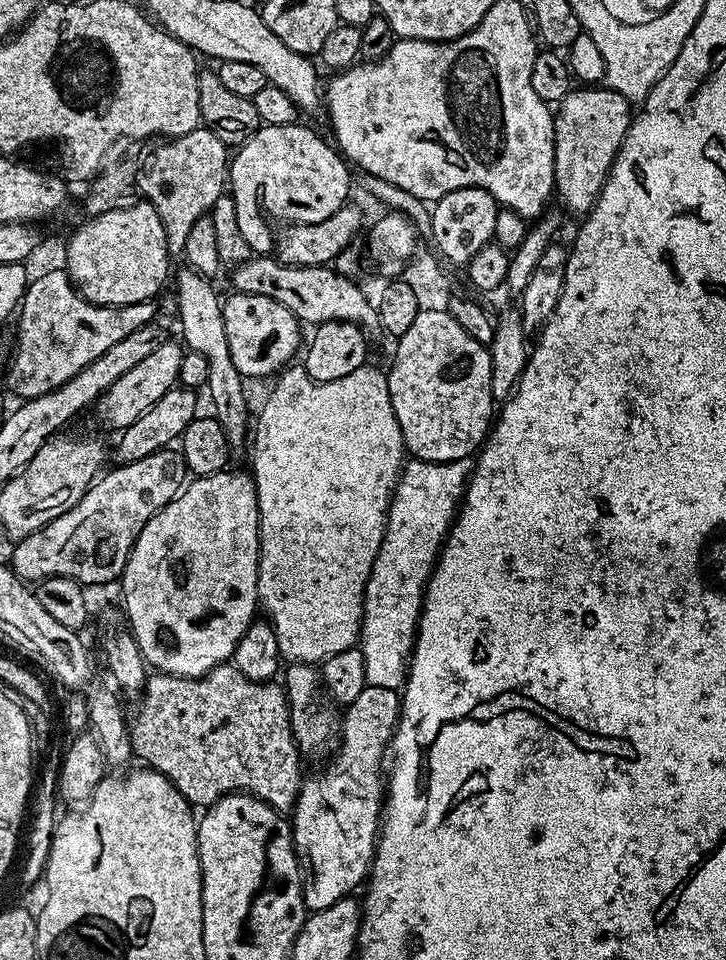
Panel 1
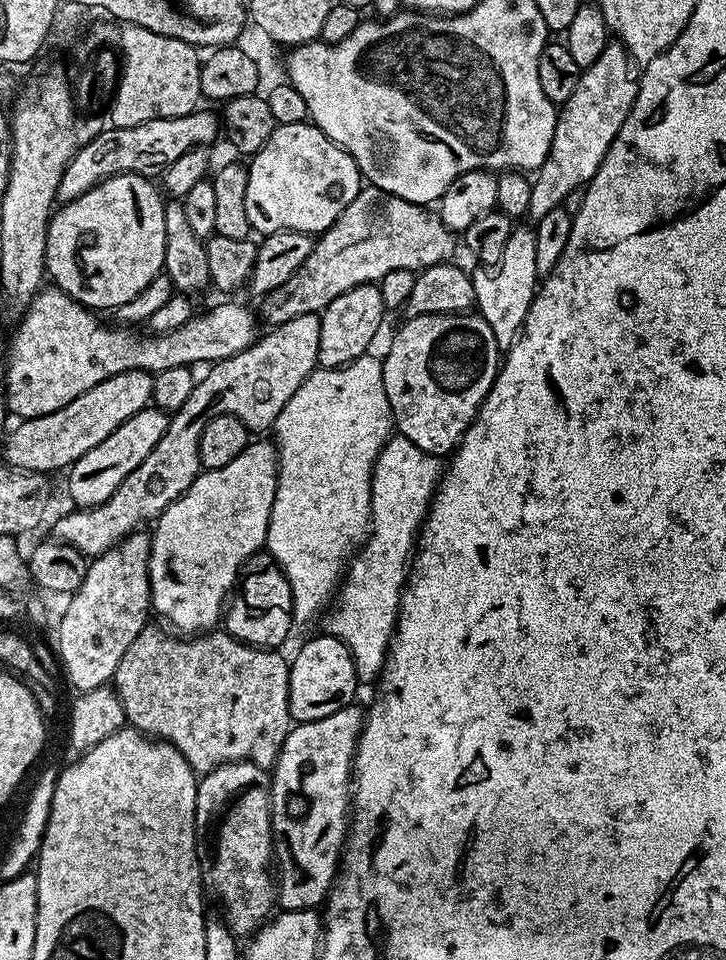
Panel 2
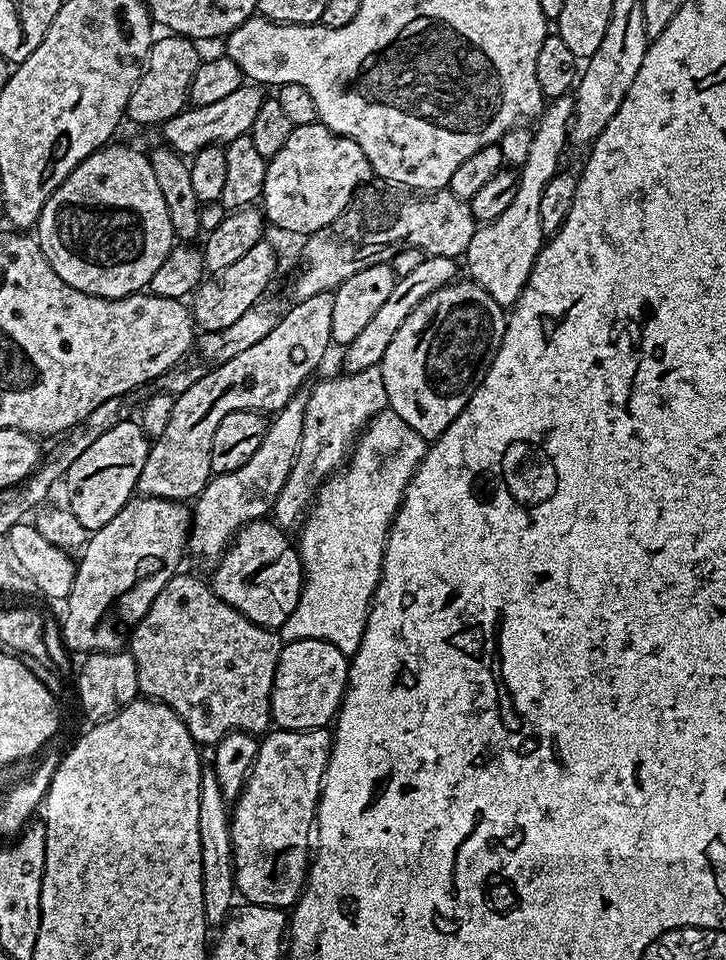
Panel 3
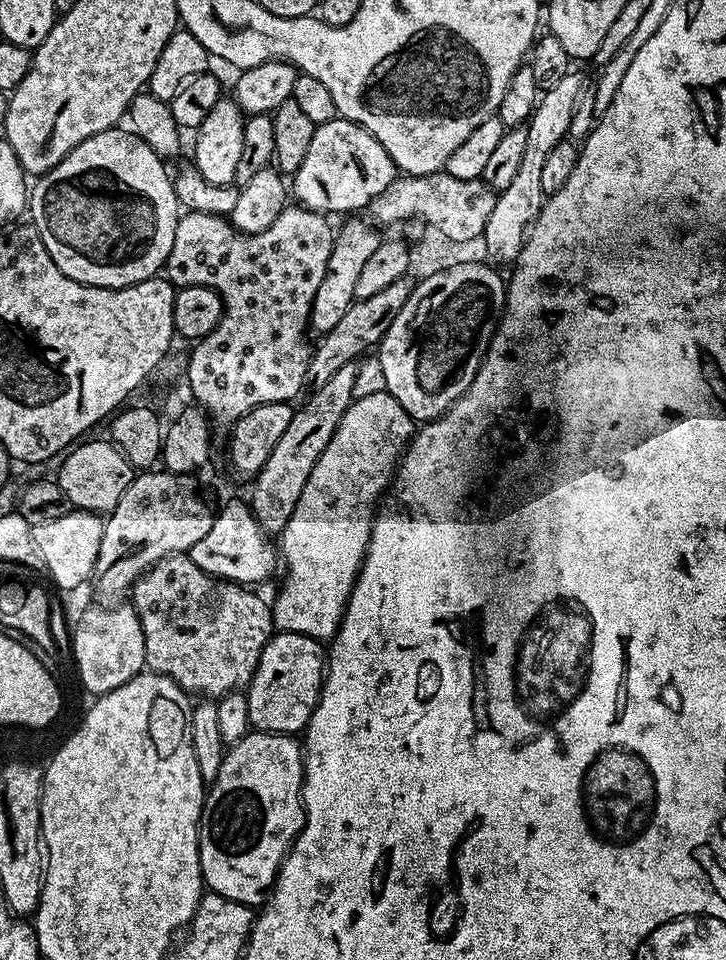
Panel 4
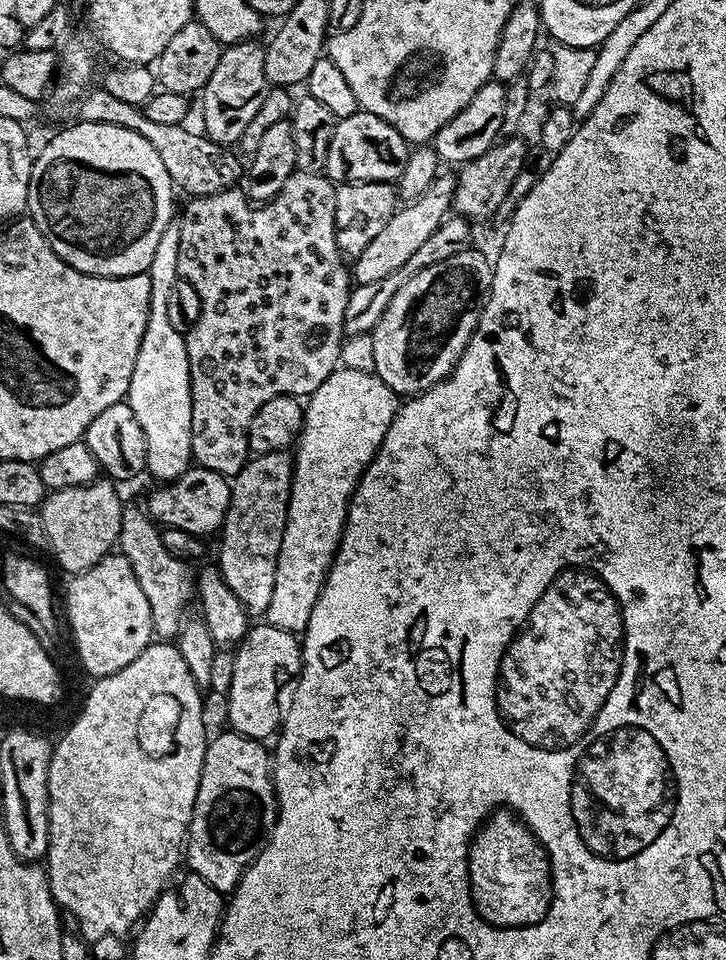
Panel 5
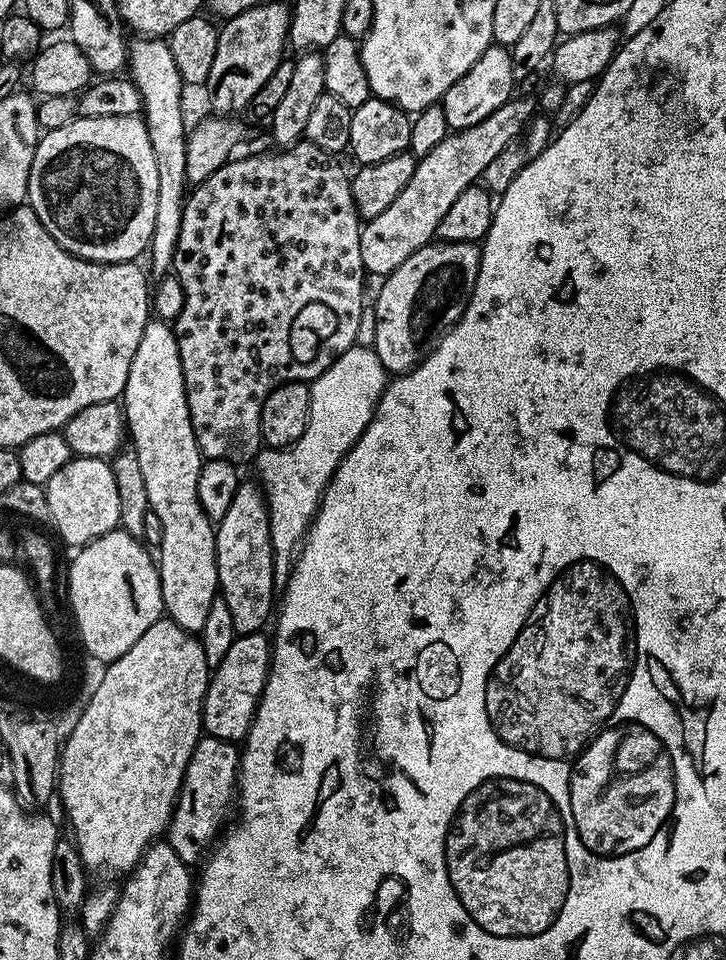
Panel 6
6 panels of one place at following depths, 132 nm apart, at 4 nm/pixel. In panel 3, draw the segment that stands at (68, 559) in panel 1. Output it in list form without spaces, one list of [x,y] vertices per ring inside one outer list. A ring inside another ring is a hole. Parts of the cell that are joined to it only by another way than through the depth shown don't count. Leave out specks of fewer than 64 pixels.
[[[331,292],[314,294],[314,298],[306,298],[293,303],[293,308],[288,313],[277,319],[274,330],[262,338],[262,342],[254,342],[254,346],[242,350],[230,362],[222,362],[206,378],[198,378],[190,390],[186,390],[176,397],[174,410],[170,414],[170,422],[161,436],[151,441],[146,466],[142,466],[142,474],[136,483],[136,492],[141,496],[166,498],[181,502],[191,501],[199,496],[204,485],[212,479],[214,473],[210,466],[210,446],[214,442],[214,430],[218,430],[218,422],[226,418],[226,414],[235,412],[259,412],[261,414],[275,414],[281,412],[294,398],[294,394],[309,382],[308,375],[319,366],[332,346],[333,310],[334,300]]]

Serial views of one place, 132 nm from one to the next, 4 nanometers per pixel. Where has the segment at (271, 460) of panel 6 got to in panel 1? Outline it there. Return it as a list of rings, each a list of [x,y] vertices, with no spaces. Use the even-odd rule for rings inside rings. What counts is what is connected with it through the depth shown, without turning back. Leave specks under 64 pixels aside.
[[[467,456],[450,462],[430,462],[429,460],[409,459],[400,470],[400,479],[392,493],[392,503],[388,506],[388,521],[384,527],[382,546],[370,578],[364,587],[364,616],[360,620],[358,647],[366,662],[366,684],[386,686],[386,690],[403,689],[408,678],[408,665],[412,662],[412,648],[416,644],[416,627],[420,625],[420,610],[424,607],[424,588],[436,567],[440,549],[448,539],[448,532],[458,515],[458,509],[468,489],[474,460]]]

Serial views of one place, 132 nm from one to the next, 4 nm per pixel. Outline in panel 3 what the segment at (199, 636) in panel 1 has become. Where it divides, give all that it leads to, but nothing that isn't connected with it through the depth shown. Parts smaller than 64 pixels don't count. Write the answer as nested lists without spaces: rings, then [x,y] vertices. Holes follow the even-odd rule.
[[[307,387],[297,390],[294,398],[286,402],[284,409],[268,420],[266,438],[262,438],[262,446],[254,450],[254,455],[242,462],[238,470],[213,475],[199,496],[195,497],[186,545],[191,555],[193,552],[196,556],[219,557],[240,529],[245,528],[251,520],[263,520],[271,513],[274,502],[282,486],[286,486],[286,478],[290,478],[290,470],[300,455],[302,426],[309,393]]]

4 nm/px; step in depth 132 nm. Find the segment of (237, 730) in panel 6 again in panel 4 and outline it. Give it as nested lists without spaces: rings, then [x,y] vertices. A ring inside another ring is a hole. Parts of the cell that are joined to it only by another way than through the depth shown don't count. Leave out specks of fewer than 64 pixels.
[[[277,631],[266,642],[254,670],[254,678],[246,689],[248,710],[252,728],[257,732],[279,732],[281,734],[300,734],[308,727],[314,714],[314,706],[320,700],[320,686],[326,671],[326,652],[321,641],[306,634]]]

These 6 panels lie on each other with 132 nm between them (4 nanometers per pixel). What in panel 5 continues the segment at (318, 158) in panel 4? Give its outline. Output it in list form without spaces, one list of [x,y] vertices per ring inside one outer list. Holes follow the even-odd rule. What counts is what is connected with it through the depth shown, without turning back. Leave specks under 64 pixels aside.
[[[358,110],[350,118],[336,121],[330,140],[329,152],[322,169],[323,175],[333,182],[386,183],[399,181],[406,170],[410,145],[408,141],[378,114]]]

